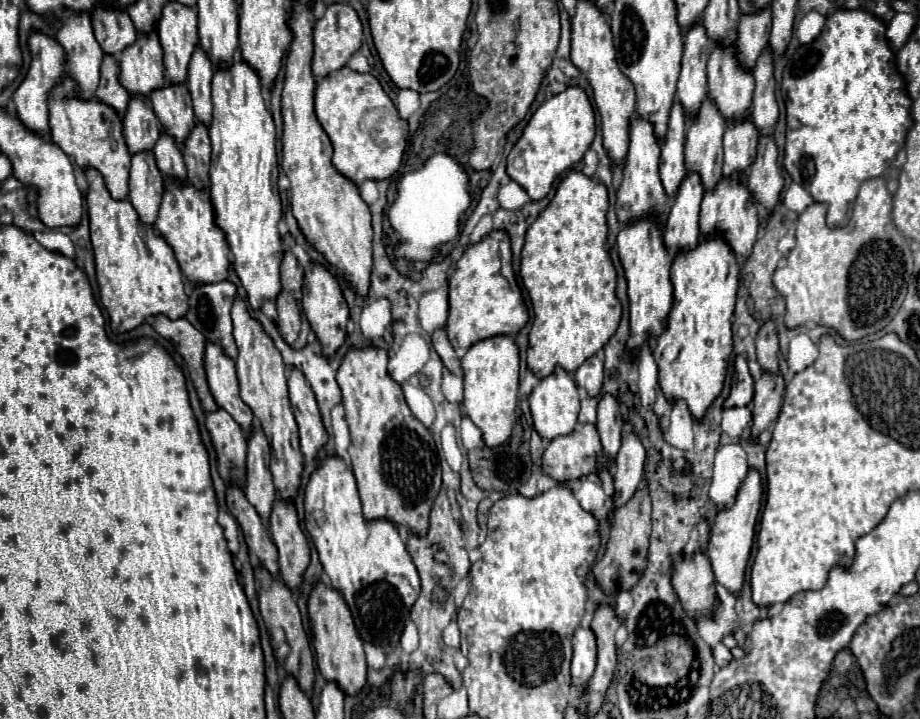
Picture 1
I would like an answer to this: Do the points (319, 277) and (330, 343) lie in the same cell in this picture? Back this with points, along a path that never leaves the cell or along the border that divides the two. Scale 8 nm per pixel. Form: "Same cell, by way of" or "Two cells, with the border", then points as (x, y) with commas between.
Same cell, by way of (322, 333)

